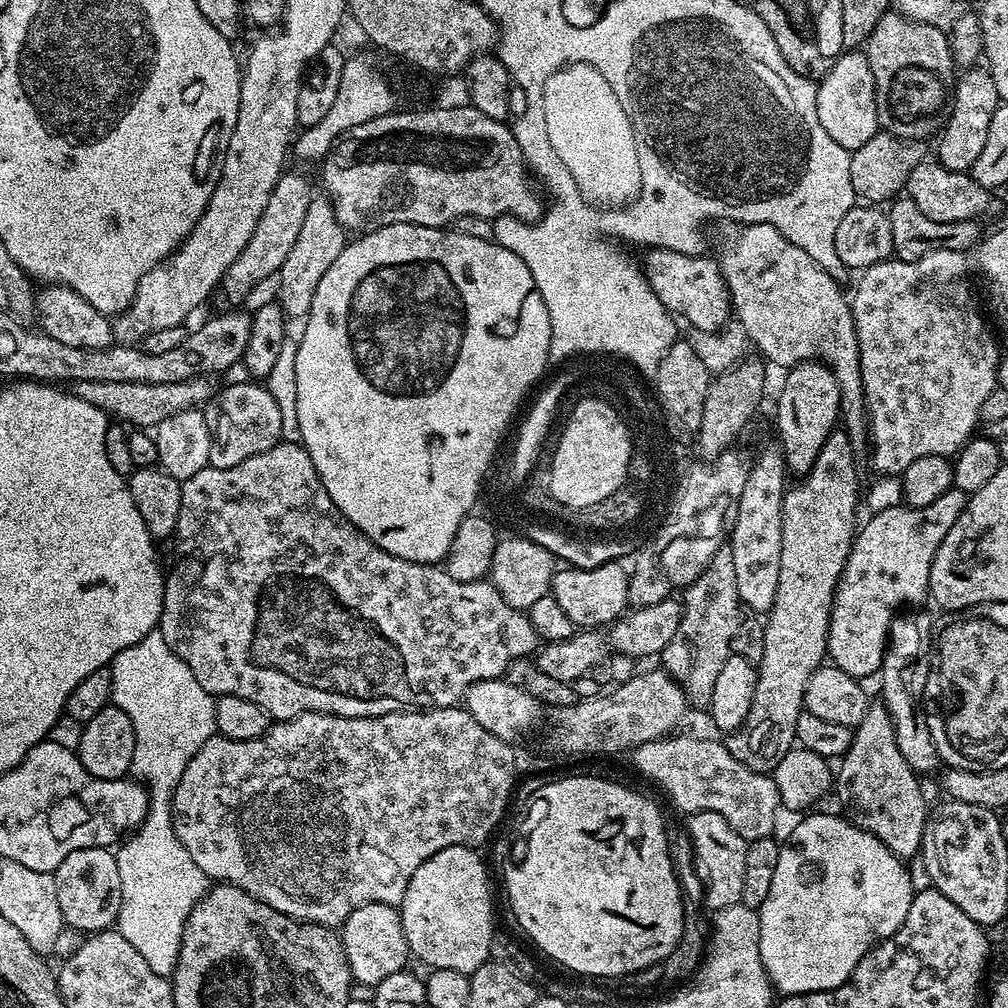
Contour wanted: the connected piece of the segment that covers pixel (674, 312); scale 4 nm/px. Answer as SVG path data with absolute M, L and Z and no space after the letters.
M649 248L643 254L645 255L644 260L642 259L644 277L648 279L648 285L658 298L658 302L662 302L662 306L666 306L666 310L673 317L693 324L696 332L718 332L729 323L733 315L732 299L728 293L728 283L724 281L724 269L717 259L711 260L710 257L704 256L705 254L694 256L682 254L669 248Z

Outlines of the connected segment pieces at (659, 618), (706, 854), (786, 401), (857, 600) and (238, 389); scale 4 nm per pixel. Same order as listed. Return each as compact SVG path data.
M667 599L657 604L636 606L620 617L607 629L608 640L600 630L580 630L575 636L565 640L550 640L539 645L534 656L534 663L546 678L555 678L558 682L575 685L591 668L596 668L604 660L608 652L608 644L616 652L624 656L659 657L664 647L674 638L674 630L678 630L678 622L684 613L679 599Z
M693 812L687 817L688 840L692 843L692 852L696 855L696 864L700 867L700 876L704 879L704 900L712 910L734 906L742 898L742 882L746 871L746 850L748 841L722 818L722 814L713 812Z
M806 360L787 369L780 397L776 400L776 432L780 435L778 447L789 473L808 472L818 458L818 450L826 438L837 431L840 415L840 387L827 364L819 360Z
M953 486L949 492L942 494L942 498L930 502L930 506L921 508L899 506L873 512L865 524L863 521L859 525L848 561L836 587L830 614L827 659L835 667L857 678L875 677L879 673L880 663L884 660L884 649L888 646L888 631L894 617L898 610L905 606L923 605L920 603L928 596L928 579L934 554L938 554L938 546L942 546L942 538L946 538L950 526L958 522L958 514L962 514L962 510L968 505L968 498L969 493Z
M248 383L252 384L228 384L220 392L208 459L213 468L238 466L238 462L246 462L246 458L254 458L254 454L262 454L281 443L282 410L278 410L278 402L274 402L263 383Z

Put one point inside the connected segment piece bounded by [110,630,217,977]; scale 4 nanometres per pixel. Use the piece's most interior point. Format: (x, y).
(173, 717)

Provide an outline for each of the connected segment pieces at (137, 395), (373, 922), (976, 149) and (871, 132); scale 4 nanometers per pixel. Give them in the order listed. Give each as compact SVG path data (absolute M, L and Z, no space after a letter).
M206 376L182 382L78 382L71 385L70 391L133 429L152 430L158 422L170 418L170 414L182 414L182 410L204 406L212 396L212 382Z
M364 904L354 910L342 925L342 939L352 978L357 985L375 986L382 982L382 978L390 978L390 974L405 971L407 964L404 963L410 960L402 918L399 911L390 904Z
M965 67L955 81L954 91L950 96L950 111L938 136L940 145L937 146L934 156L939 164L946 166L946 170L971 173L974 162L978 162L978 154L982 154L982 149L986 146L990 118L994 118L994 110L1000 103L1002 101L998 94L998 86L994 86L994 78L989 74L987 67Z
M863 51L845 52L837 58L832 68L819 81L816 90L818 122L826 129L826 134L838 142L847 152L854 153L870 138L874 138L880 128L878 110L876 109L876 87L870 62Z

